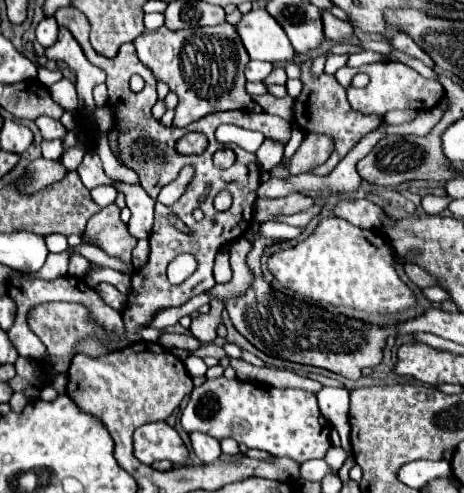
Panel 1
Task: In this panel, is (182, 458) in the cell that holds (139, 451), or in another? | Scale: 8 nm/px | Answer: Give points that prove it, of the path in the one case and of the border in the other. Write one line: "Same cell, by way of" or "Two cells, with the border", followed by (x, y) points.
Same cell, by way of (140, 455), (148, 451)

